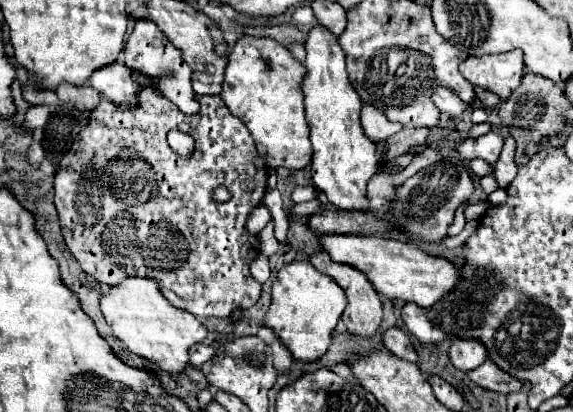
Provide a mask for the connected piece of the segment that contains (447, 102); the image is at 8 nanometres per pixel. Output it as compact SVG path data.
M437 86L431 92L431 100L447 116L459 116L467 108L467 104L461 98L457 98L449 88L443 88L443 86Z

